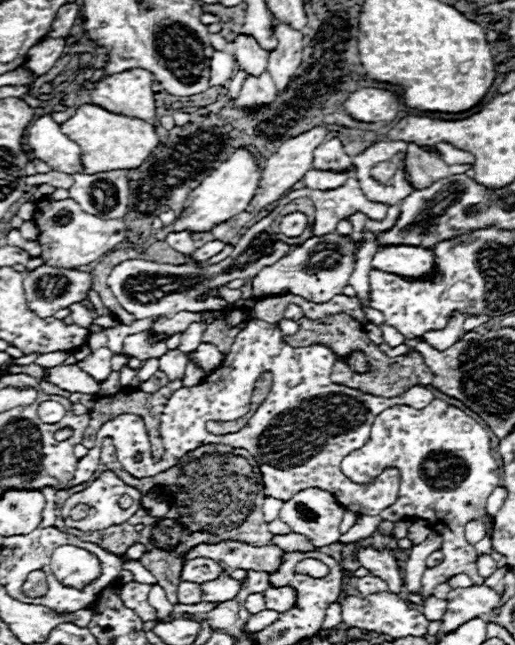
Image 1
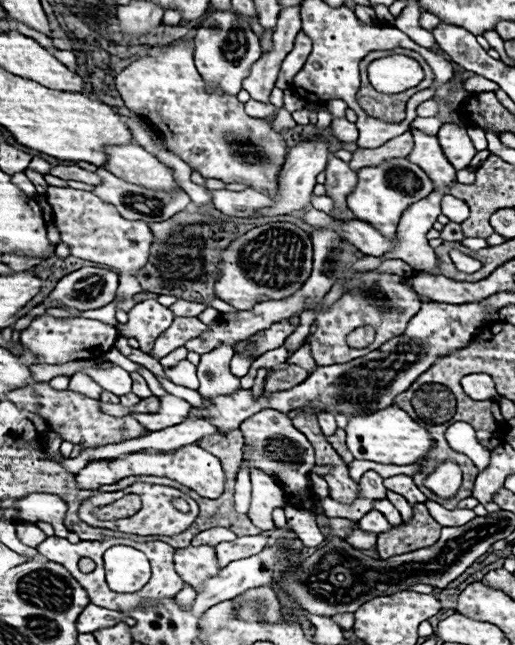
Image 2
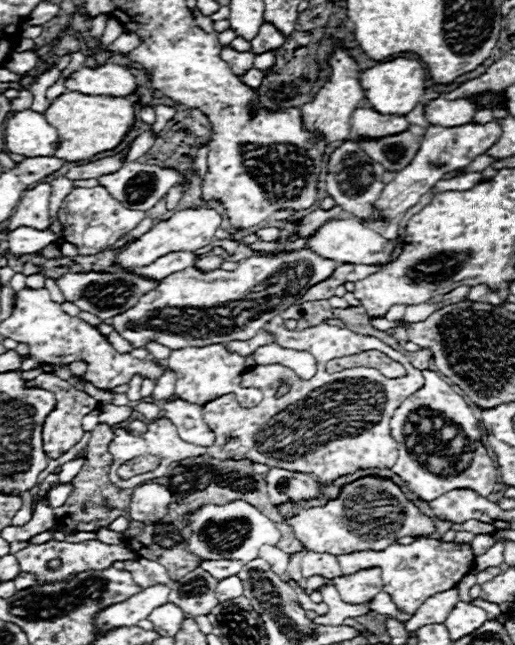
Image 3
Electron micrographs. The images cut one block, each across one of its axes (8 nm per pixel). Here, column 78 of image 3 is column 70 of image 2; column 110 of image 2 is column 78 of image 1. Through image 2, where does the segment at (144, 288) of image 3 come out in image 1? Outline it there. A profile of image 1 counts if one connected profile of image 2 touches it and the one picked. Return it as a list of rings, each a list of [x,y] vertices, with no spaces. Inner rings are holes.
[[[46,264],[24,274],[24,294],[28,308],[42,316],[54,316],[54,312],[68,308],[74,302],[82,302],[88,292],[88,272],[50,268]]]

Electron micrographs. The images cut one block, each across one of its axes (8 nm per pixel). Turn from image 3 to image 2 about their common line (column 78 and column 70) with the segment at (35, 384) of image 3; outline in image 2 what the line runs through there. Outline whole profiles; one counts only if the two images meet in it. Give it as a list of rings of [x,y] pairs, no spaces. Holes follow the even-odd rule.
[[[28,384],[24,388],[18,388],[14,392],[8,394],[10,400],[22,408],[22,410],[30,410],[40,414],[50,426],[58,428],[58,434],[62,434],[62,440],[70,440],[72,444],[82,444],[84,450],[86,448],[94,448],[94,446],[106,446],[106,444],[114,444],[114,442],[124,442],[130,436],[144,436],[148,430],[134,420],[132,416],[124,416],[124,418],[114,418],[104,414],[98,408],[98,400],[92,400],[84,394],[72,392],[72,390],[54,390],[50,388],[50,384]]]

